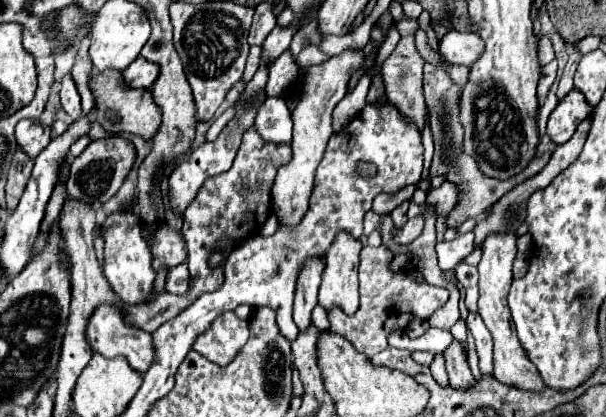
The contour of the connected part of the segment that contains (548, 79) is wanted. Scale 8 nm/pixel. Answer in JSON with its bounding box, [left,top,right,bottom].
[537,59,558,105]

